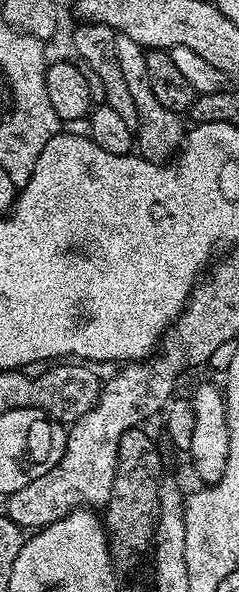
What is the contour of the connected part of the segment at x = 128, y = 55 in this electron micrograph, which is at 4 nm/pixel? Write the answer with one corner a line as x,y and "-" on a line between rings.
117,36
114,43
114,51
118,55
118,67
122,67
122,76
126,79
126,84
130,90
130,96
134,98
134,108
138,111
138,127
134,131
134,145
139,156
149,159
172,159
180,152
186,141
186,125
183,125
181,114
170,111
158,103
154,91
150,91
150,75
146,75
146,49
129,37

